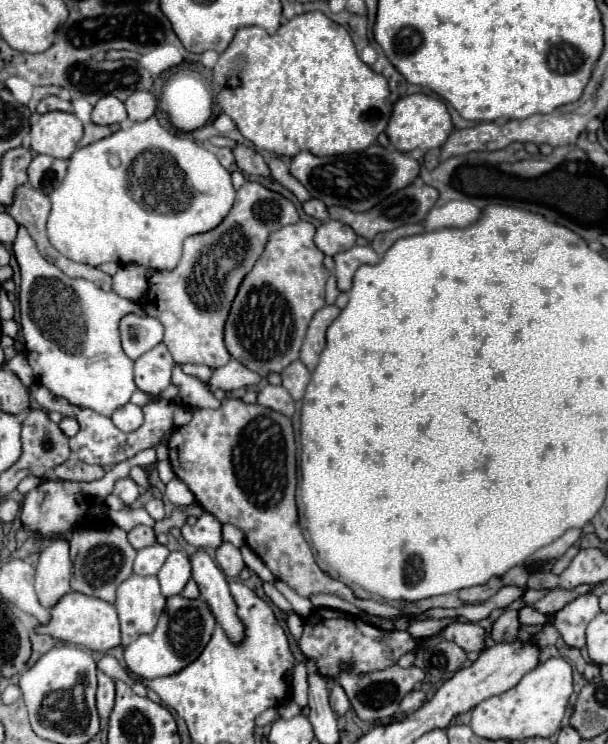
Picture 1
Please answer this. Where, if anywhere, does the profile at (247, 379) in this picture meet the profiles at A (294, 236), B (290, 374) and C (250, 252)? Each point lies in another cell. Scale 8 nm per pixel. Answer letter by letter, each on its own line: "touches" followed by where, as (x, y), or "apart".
A: touches (247, 367)
B: apart
C: touches (223, 365)

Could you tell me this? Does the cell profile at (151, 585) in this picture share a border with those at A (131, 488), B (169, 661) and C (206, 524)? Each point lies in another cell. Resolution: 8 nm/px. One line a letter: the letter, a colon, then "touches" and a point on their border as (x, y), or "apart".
A: apart
B: touches (152, 630)
C: apart

